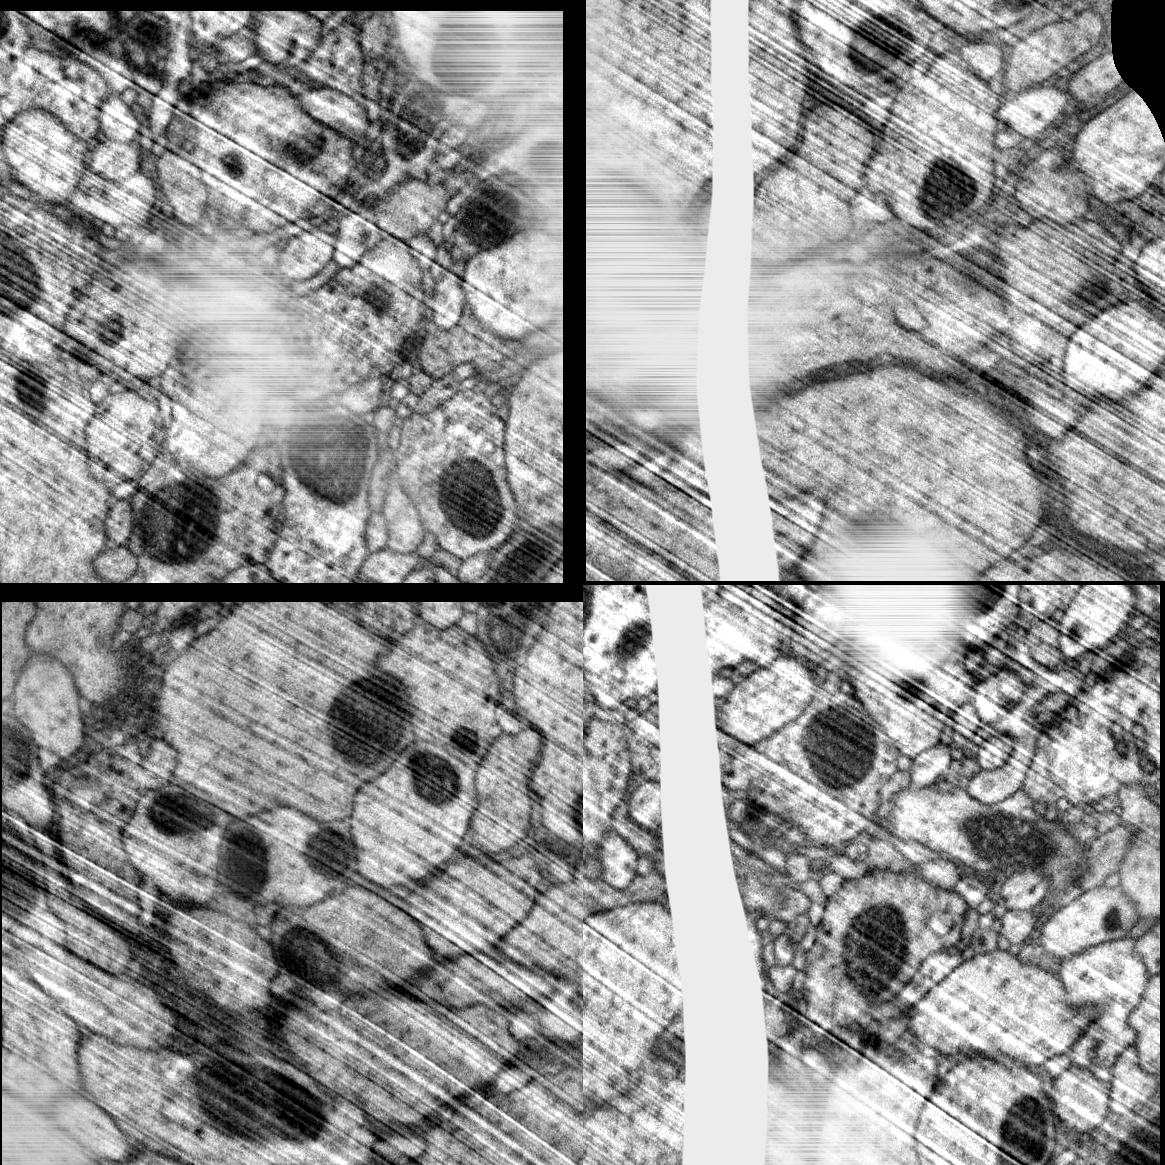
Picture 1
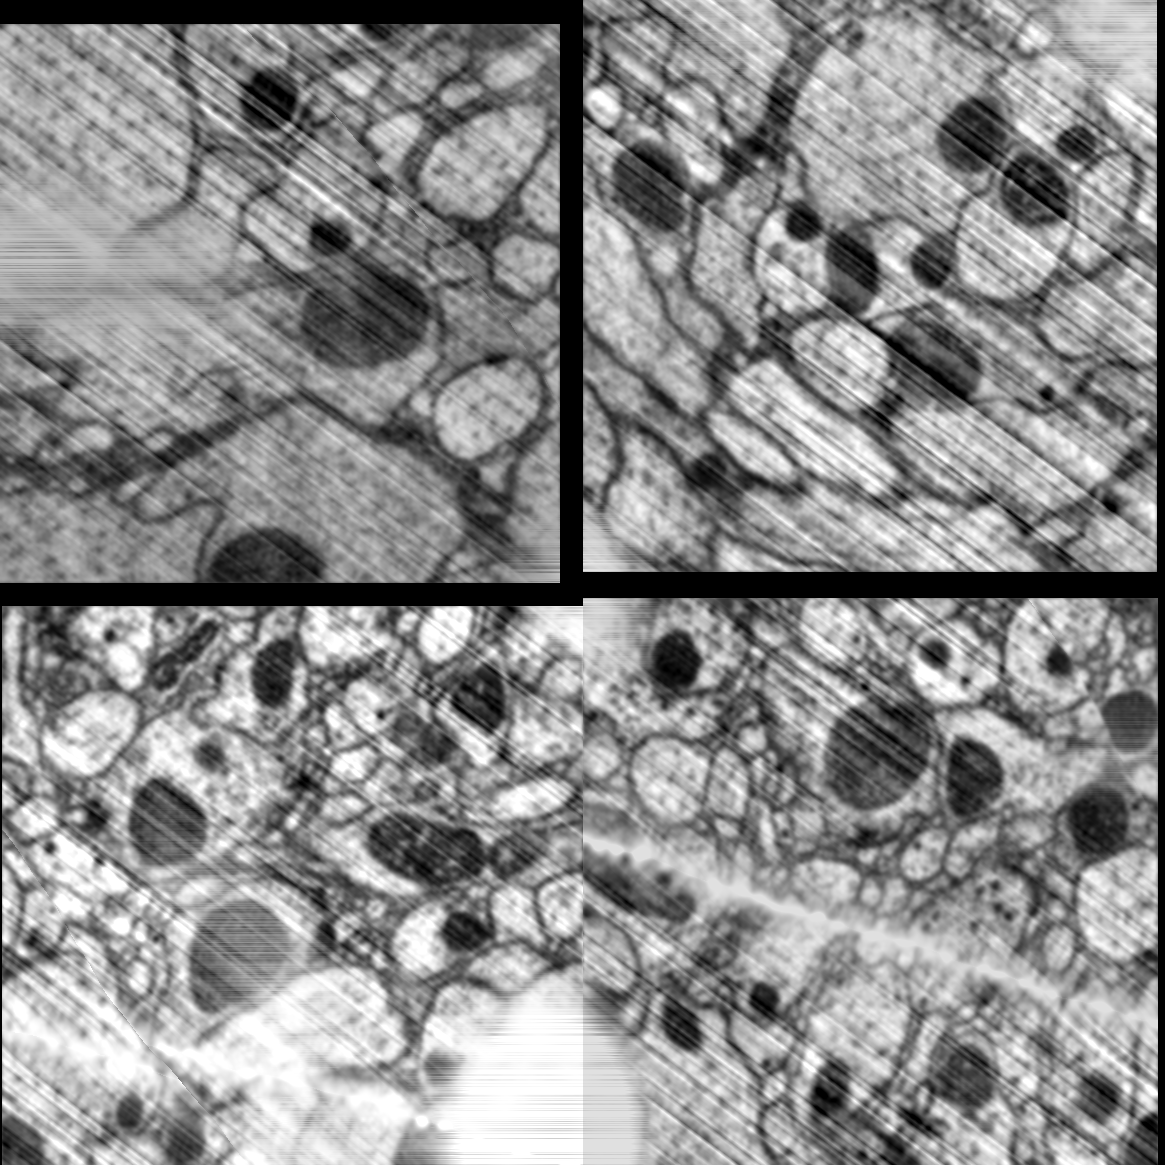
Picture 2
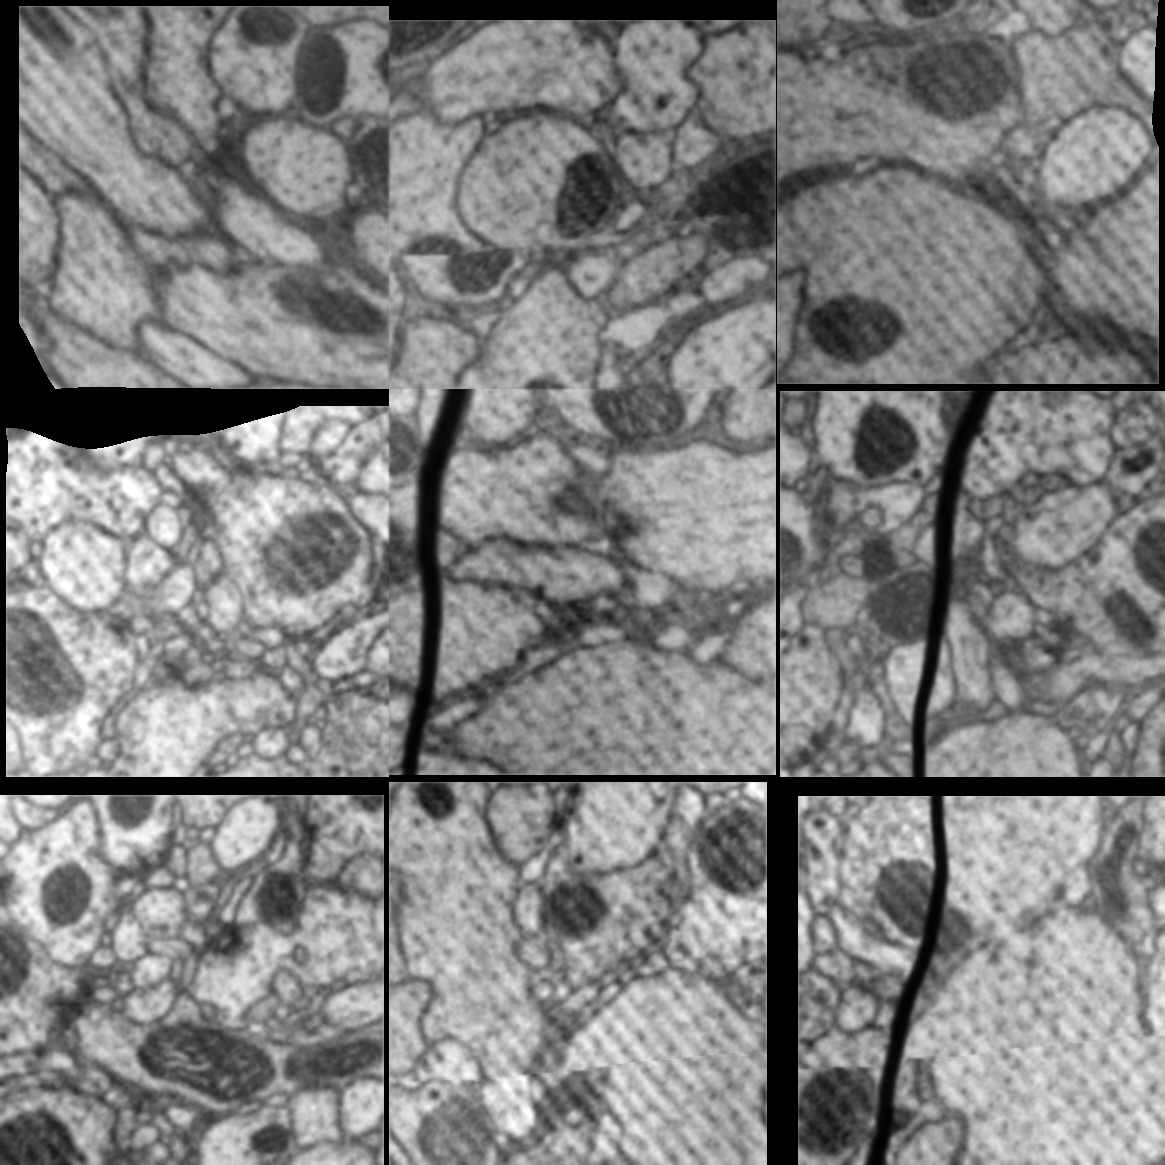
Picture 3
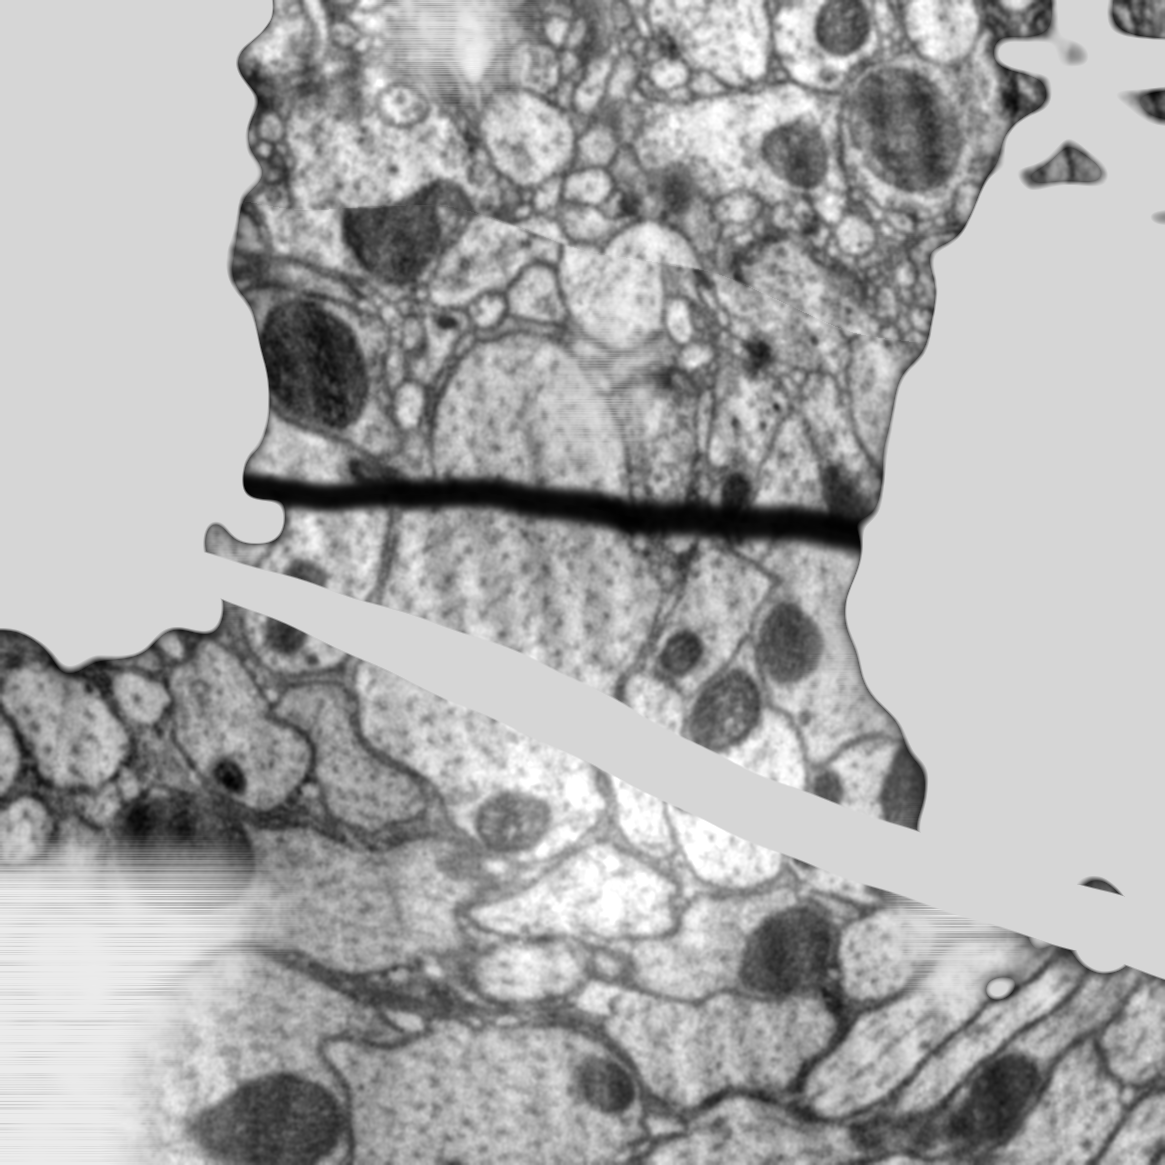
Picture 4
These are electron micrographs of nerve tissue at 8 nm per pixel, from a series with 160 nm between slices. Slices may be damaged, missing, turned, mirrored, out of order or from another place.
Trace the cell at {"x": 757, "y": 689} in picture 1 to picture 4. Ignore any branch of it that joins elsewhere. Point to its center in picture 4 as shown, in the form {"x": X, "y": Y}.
{"x": 525, "y": 137}

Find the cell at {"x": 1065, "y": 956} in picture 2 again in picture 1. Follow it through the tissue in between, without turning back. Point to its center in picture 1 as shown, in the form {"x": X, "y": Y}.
{"x": 447, "y": 306}

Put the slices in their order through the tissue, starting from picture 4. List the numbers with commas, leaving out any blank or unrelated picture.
4, 2, 3, 1

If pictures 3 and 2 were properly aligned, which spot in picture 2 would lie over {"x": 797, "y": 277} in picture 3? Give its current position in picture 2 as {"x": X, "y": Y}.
{"x": 203, "y": 522}

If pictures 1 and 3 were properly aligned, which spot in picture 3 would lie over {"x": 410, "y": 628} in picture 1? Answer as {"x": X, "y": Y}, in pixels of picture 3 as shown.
{"x": 828, "y": 1020}

